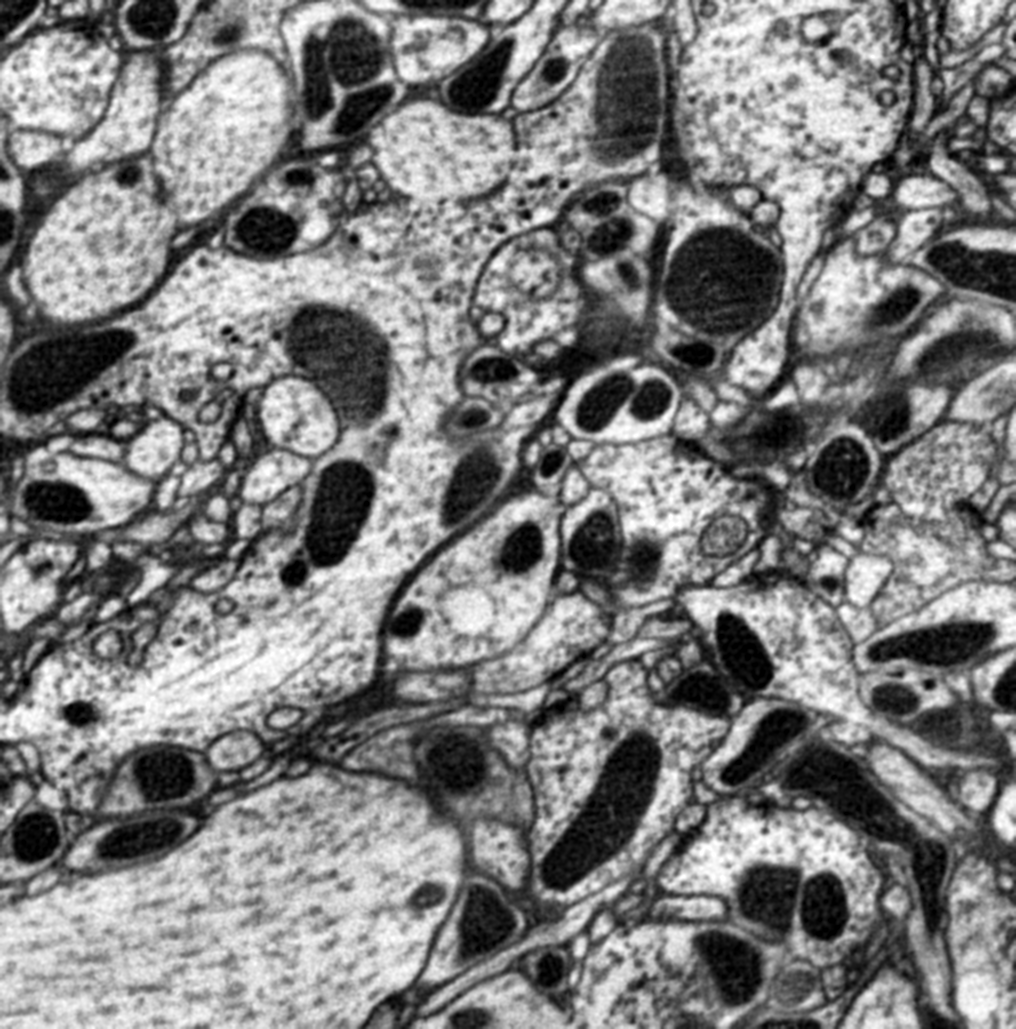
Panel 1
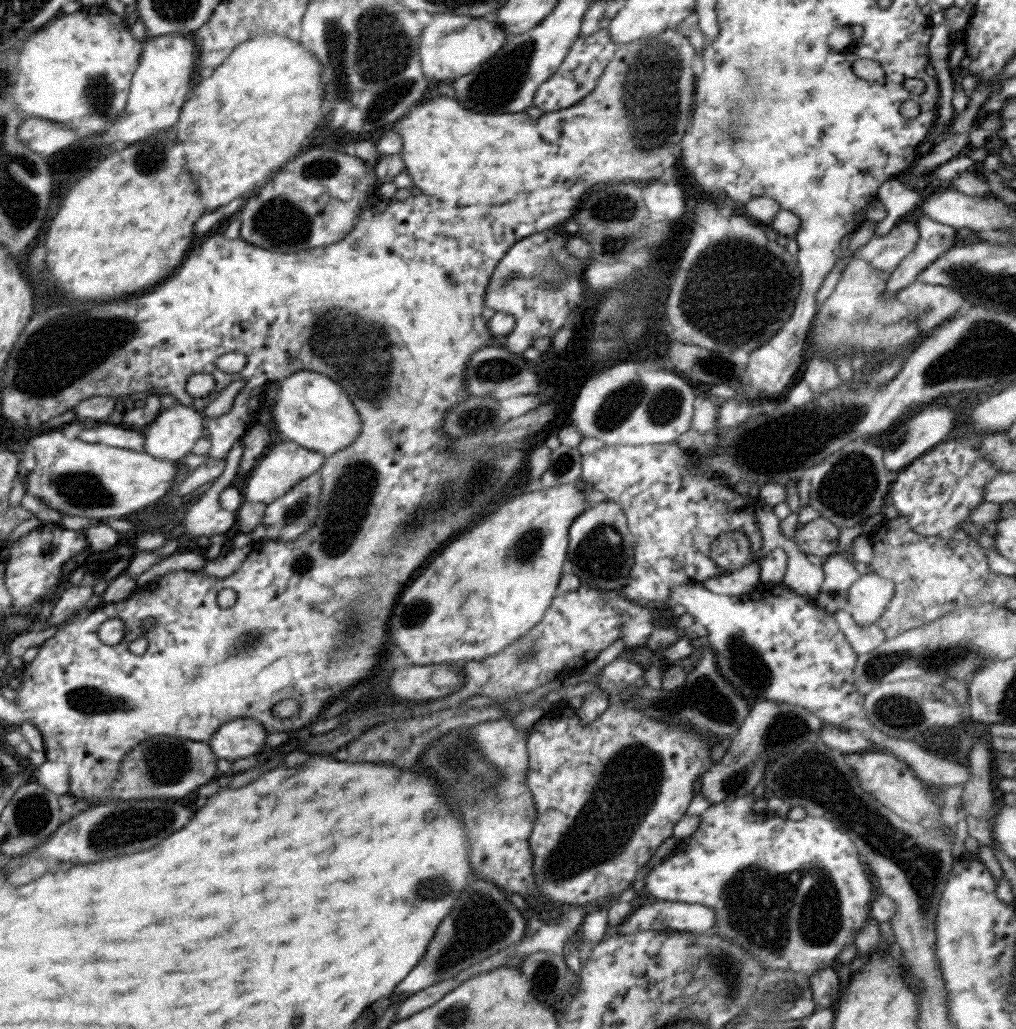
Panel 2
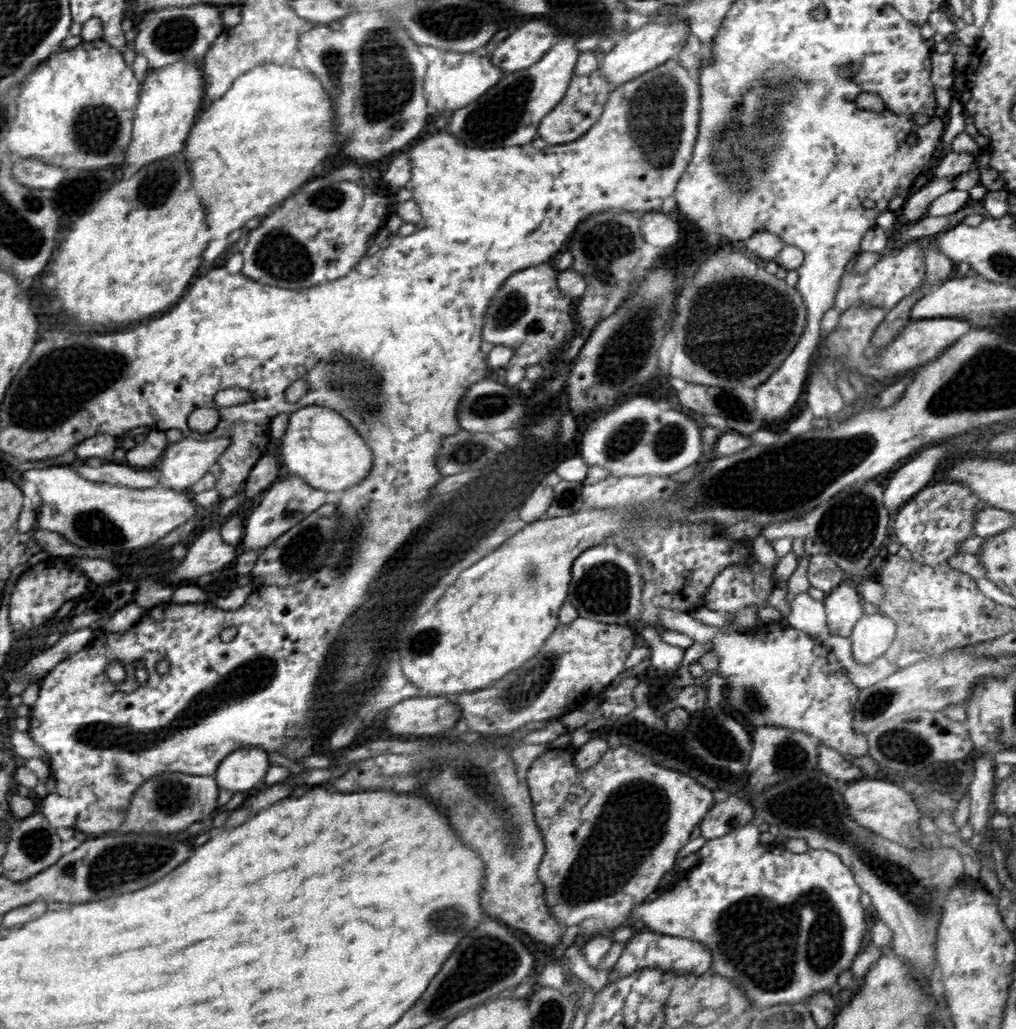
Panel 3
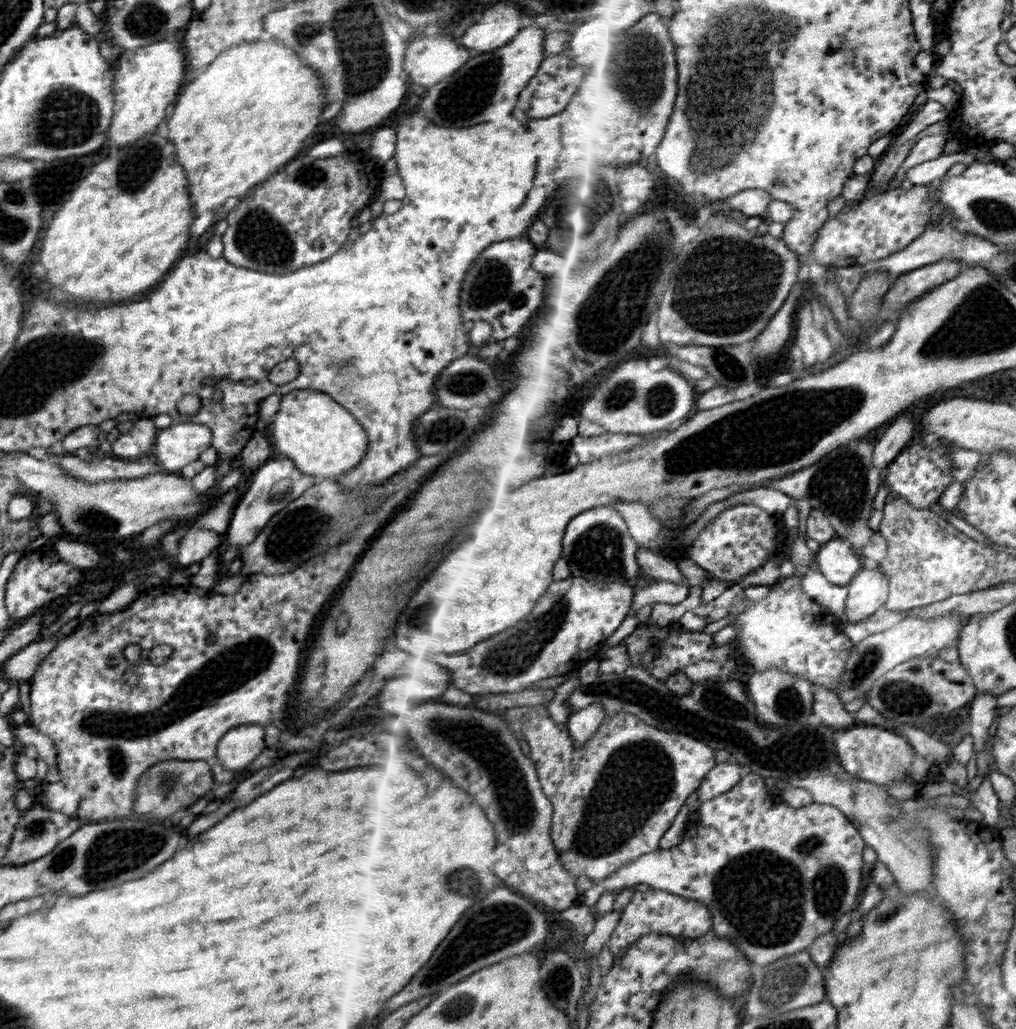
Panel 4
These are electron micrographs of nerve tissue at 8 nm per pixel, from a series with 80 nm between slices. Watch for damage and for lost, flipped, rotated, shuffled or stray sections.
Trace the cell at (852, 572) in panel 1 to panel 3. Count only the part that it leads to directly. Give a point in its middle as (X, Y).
(873, 636)

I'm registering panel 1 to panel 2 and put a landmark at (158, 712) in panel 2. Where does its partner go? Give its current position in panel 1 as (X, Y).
(157, 724)

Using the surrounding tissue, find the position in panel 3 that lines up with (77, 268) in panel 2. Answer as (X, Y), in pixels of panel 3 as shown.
(79, 302)

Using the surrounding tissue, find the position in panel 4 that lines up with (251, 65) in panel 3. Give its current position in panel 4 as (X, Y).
(225, 48)

